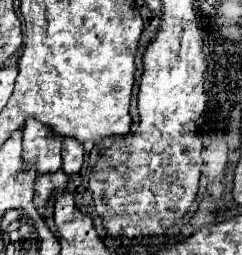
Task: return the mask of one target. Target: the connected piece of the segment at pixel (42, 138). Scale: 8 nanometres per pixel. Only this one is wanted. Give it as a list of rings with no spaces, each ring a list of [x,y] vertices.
[[[29,120],[23,130],[23,170],[35,168],[37,174],[61,170],[61,136],[53,136],[47,126]]]

